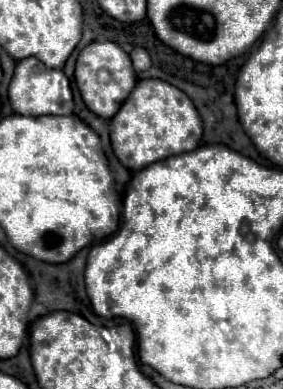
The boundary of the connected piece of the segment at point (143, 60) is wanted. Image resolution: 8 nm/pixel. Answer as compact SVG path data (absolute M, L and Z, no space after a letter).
M135 47L135 49L131 51L131 61L133 61L135 71L145 71L145 69L151 67L149 53L147 53L143 47Z

